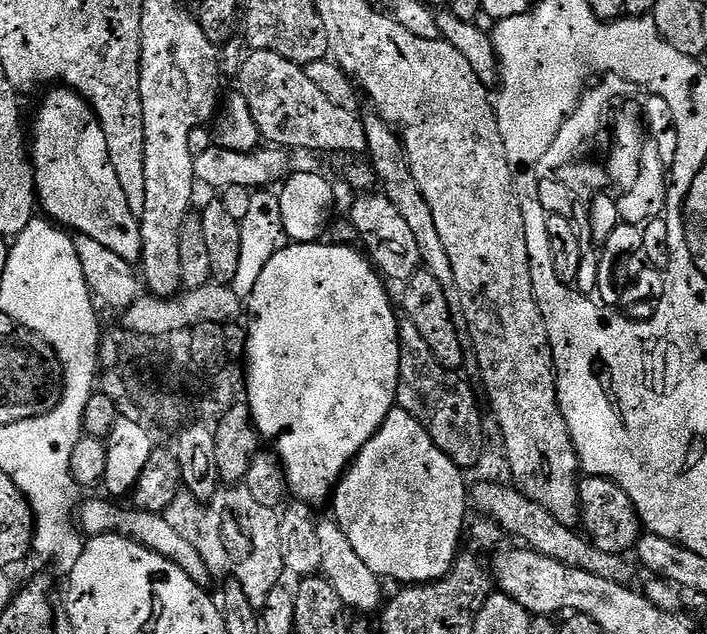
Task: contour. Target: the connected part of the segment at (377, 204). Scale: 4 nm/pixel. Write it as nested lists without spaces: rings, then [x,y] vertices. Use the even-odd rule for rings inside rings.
[[[360,194],[355,197],[350,221],[354,226],[359,243],[369,260],[377,269],[392,268],[388,272],[387,279],[400,280],[406,282],[416,272],[421,271],[420,251],[418,242],[414,239],[414,234],[410,231],[410,225],[406,218],[402,218],[402,213],[398,211],[398,206],[390,202],[390,198],[383,194]]]

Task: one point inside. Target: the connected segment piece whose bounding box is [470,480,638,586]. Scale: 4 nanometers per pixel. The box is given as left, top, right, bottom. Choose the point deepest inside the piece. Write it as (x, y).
(512, 510)

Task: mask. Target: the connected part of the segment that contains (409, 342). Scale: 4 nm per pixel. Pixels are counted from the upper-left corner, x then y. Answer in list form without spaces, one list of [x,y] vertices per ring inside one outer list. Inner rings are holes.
[[[406,318],[400,320],[400,369],[396,387],[396,404],[410,414],[430,434],[434,446],[446,454],[462,470],[469,470],[484,456],[484,420],[476,405],[476,396],[453,369],[442,366],[434,358],[430,346],[422,339],[418,326]]]

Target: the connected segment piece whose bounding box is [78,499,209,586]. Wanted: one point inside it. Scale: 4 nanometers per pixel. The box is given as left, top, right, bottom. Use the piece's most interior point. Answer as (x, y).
(97, 517)

